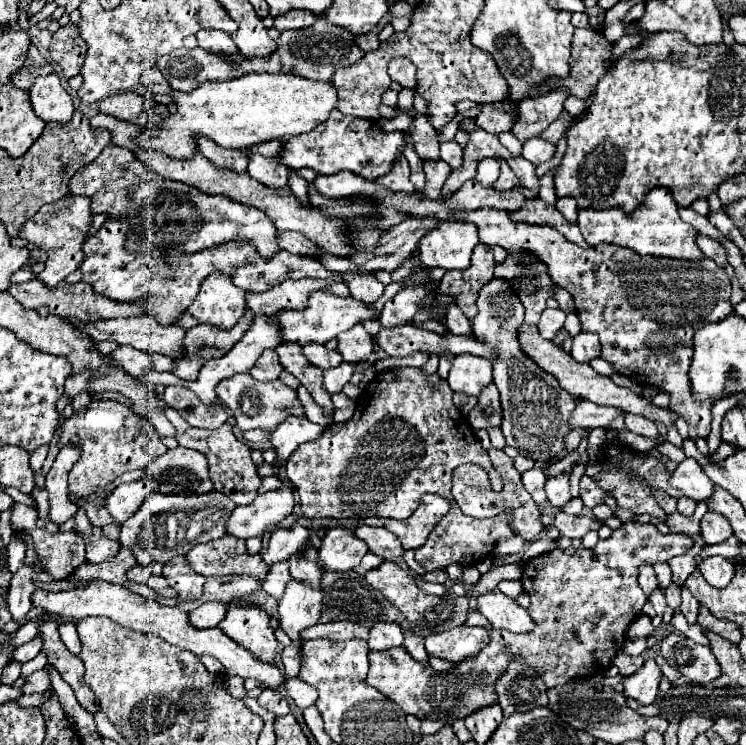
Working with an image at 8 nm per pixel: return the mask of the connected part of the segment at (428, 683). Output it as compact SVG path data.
M626 522L622 528L614 530L610 538L598 540L594 548L556 548L548 554L542 554L534 560L530 560L522 574L522 588L530 596L532 604L528 608L530 616L536 622L536 628L528 634L510 634L502 630L490 632L490 644L474 658L464 660L462 664L456 664L450 672L436 672L430 666L418 664L402 646L394 646L380 652L368 652L370 670L366 682L382 692L386 698L396 702L404 714L414 714L420 720L446 720L446 724L452 726L454 720L466 718L474 708L482 708L486 704L496 702L496 694L492 690L492 682L506 670L508 656L522 656L526 662L542 676L544 684L548 688L566 684L568 680L578 678L590 678L596 674L604 674L608 666L612 664L612 658L626 642L626 628L628 624L640 616L644 602L648 600L638 586L638 568L644 564L656 564L656 562L668 562L670 558L684 554L688 548L692 548L692 540L682 534L662 534L654 524L634 524Z

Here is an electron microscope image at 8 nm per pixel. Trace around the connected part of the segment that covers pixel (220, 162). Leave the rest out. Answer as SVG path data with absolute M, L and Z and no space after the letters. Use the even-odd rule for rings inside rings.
M196 134L194 140L200 144L200 152L206 154L206 158L212 160L218 168L228 168L234 172L246 172L248 158L244 156L244 152L222 148L220 144L214 144L214 140L210 140L208 136L200 136L200 134Z

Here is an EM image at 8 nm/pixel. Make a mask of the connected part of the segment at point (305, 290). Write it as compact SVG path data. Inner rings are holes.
M334 274L332 280L314 280L314 278L302 278L302 280L284 280L282 284L276 284L274 288L262 292L262 294L246 294L246 308L254 312L254 316L266 316L274 314L278 310L290 308L306 308L306 300L310 292L322 290L332 282L340 282L340 274Z

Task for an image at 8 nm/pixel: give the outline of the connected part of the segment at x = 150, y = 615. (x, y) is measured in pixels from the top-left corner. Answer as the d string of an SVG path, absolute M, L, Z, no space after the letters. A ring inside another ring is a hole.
M70 576L68 582L80 582L82 586L74 586L70 590L60 590L60 592L48 592L48 590L38 588L32 594L32 604L36 608L42 608L44 614L56 622L78 624L80 620L84 620L88 616L106 616L112 622L116 622L124 628L130 628L134 632L156 634L156 636L164 638L166 642L180 646L182 650L188 650L196 656L212 656L212 658L220 660L230 676L254 678L260 684L264 684L264 688L274 690L274 692L280 692L286 684L286 674L280 666L258 660L250 650L246 650L238 642L230 640L220 628L194 628L188 622L188 612L180 610L178 606L162 606L158 602L144 600L142 596L130 592L126 586L110 584L104 580L74 580Z

